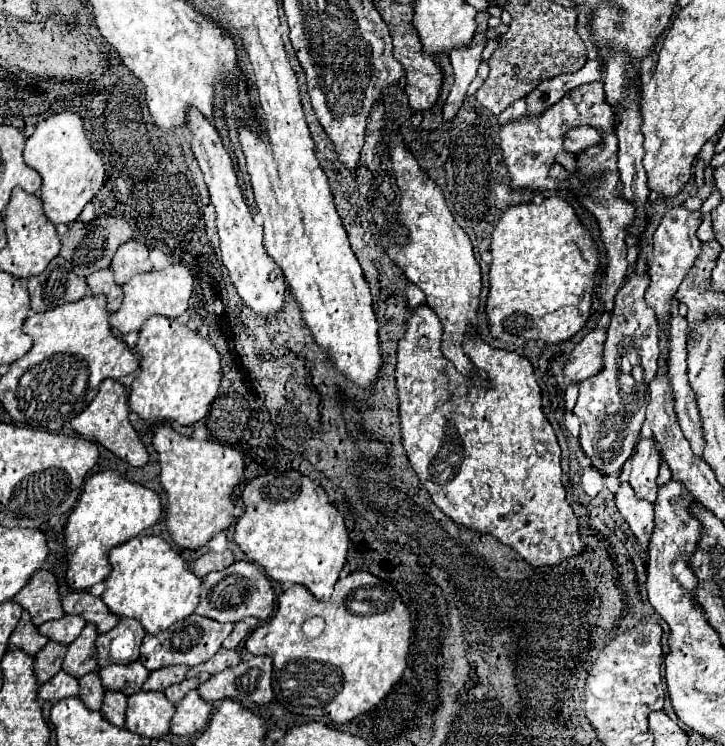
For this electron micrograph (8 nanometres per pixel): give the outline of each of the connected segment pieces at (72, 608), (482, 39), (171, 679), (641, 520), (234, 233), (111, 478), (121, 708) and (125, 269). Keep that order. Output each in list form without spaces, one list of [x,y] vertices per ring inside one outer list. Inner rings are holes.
[[[73,591],[63,597],[63,609],[71,615],[83,615],[89,623],[95,623],[99,633],[113,629],[119,623],[119,617],[101,603],[101,597],[91,595],[89,591]]]
[[[477,33],[469,49],[453,51],[453,55],[449,55],[451,65],[453,65],[453,73],[455,73],[455,83],[449,91],[449,97],[447,97],[445,105],[443,105],[443,119],[445,121],[451,121],[457,113],[457,109],[461,107],[469,83],[477,75],[477,67],[481,63],[481,53],[485,49],[485,43],[487,43],[487,35]]]
[[[173,665],[173,667],[163,667],[163,669],[157,669],[157,671],[151,671],[151,679],[145,681],[145,687],[143,691],[163,691],[175,683],[181,683],[187,675],[189,667],[185,665]]]
[[[625,481],[619,485],[619,491],[615,495],[615,503],[617,503],[619,513],[629,523],[631,531],[635,533],[635,537],[643,545],[643,549],[647,549],[649,535],[653,531],[653,503],[637,499],[631,485]]]
[[[193,107],[189,109],[187,119],[189,119],[189,131],[193,135],[193,141],[191,141],[193,153],[201,165],[201,171],[203,171],[203,177],[205,177],[205,183],[207,183],[207,189],[211,195],[211,203],[215,207],[223,263],[229,271],[231,283],[235,285],[239,297],[245,301],[247,307],[251,307],[257,315],[273,317],[285,309],[287,283],[285,283],[285,279],[281,279],[281,275],[271,279],[271,271],[275,269],[275,263],[273,263],[273,259],[269,259],[267,251],[263,249],[261,225],[257,225],[251,217],[251,211],[249,211],[247,203],[243,199],[243,193],[237,185],[235,165],[233,165],[217,129],[213,125],[209,125],[209,121]]]
[[[107,469],[91,475],[85,481],[83,493],[65,525],[65,545],[69,553],[67,583],[75,589],[89,589],[95,583],[105,581],[111,573],[109,551],[155,525],[161,511],[161,497],[153,489],[125,479],[119,471]]]
[[[107,691],[101,713],[117,727],[125,725],[125,709],[127,709],[127,695],[123,691]]]
[[[141,241],[123,243],[113,257],[111,269],[119,285],[125,285],[133,275],[153,271],[153,265],[149,261],[149,247]]]

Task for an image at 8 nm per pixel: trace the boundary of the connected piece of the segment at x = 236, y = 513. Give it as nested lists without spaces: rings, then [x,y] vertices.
[[[163,425],[155,431],[153,447],[159,453],[161,485],[167,491],[167,529],[183,549],[207,545],[219,531],[225,531],[243,515],[243,505],[233,499],[235,487],[245,477],[245,453],[215,439],[197,441]]]

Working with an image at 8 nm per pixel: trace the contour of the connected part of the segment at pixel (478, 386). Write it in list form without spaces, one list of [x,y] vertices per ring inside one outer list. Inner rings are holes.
[[[427,303],[411,309],[409,317],[407,317],[407,331],[405,335],[399,339],[399,349],[397,349],[397,369],[395,369],[395,377],[397,377],[397,391],[399,391],[399,411],[401,411],[401,431],[403,431],[403,447],[407,451],[407,457],[409,457],[409,463],[411,467],[415,469],[415,473],[419,475],[421,483],[425,485],[425,489],[429,491],[433,503],[445,511],[445,515],[449,515],[451,519],[455,519],[457,523],[465,525],[465,527],[471,527],[475,531],[481,531],[481,533],[491,533],[493,537],[497,537],[501,543],[507,543],[511,545],[527,563],[531,565],[555,565],[555,563],[561,563],[563,559],[567,557],[573,557],[577,553],[583,551],[583,541],[579,539],[579,529],[577,529],[577,517],[567,501],[567,491],[561,483],[561,449],[559,449],[559,443],[557,443],[557,435],[549,423],[549,419],[545,417],[543,413],[543,399],[541,399],[541,387],[535,379],[535,373],[533,373],[533,365],[527,357],[523,355],[517,355],[517,353],[509,353],[505,349],[495,349],[491,347],[489,343],[485,343],[477,329],[469,327],[467,329],[467,335],[465,335],[465,353],[467,357],[471,359],[471,363],[475,365],[475,373],[473,375],[463,375],[455,369],[455,365],[443,357],[441,353],[441,339],[443,339],[443,325],[441,321],[437,319],[437,315],[433,313],[431,307],[427,307]],[[479,371],[485,371],[487,373],[487,379],[483,379],[481,375],[477,375]]]

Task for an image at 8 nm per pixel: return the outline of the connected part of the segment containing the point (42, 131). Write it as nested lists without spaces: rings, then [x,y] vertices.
[[[63,111],[37,123],[33,135],[27,139],[23,159],[43,177],[41,199],[43,211],[51,223],[73,223],[83,207],[99,193],[107,181],[107,171],[101,153],[89,139],[85,119],[73,111]]]

